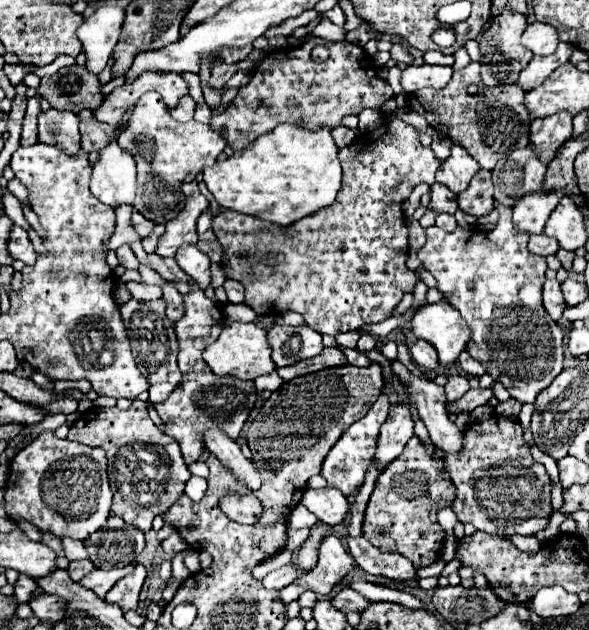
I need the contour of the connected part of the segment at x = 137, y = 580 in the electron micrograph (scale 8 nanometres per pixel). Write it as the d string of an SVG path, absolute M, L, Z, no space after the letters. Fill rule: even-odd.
M137 565L131 575L123 577L123 579L107 593L107 601L113 601L113 603L121 605L121 609L137 609L137 603L139 603L139 595L145 577L147 577L145 567L143 567L143 565Z

